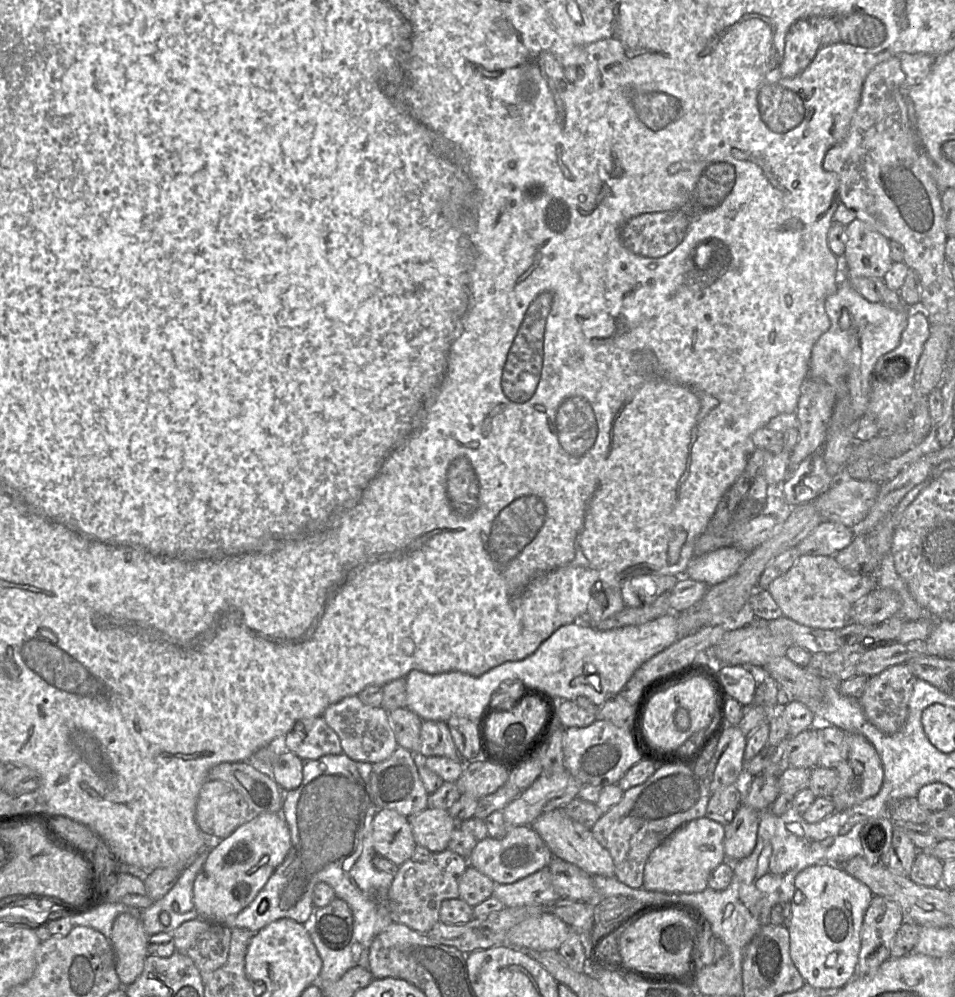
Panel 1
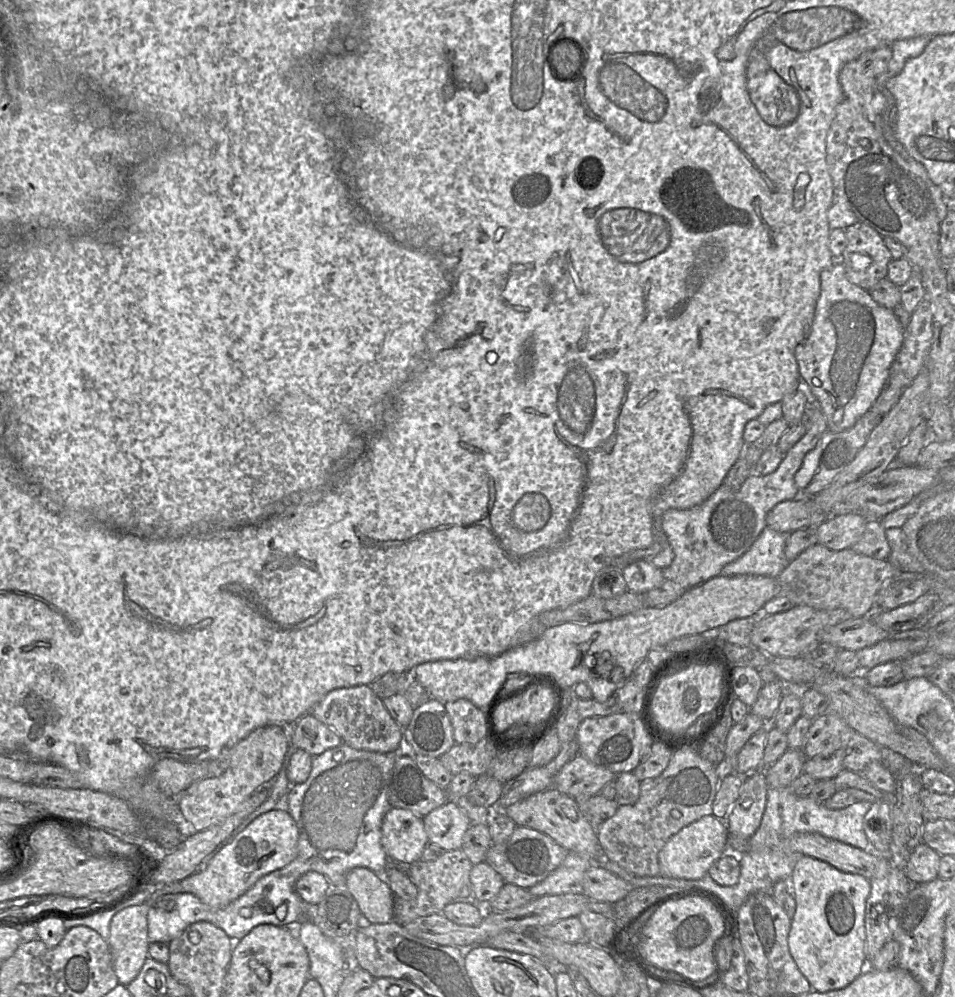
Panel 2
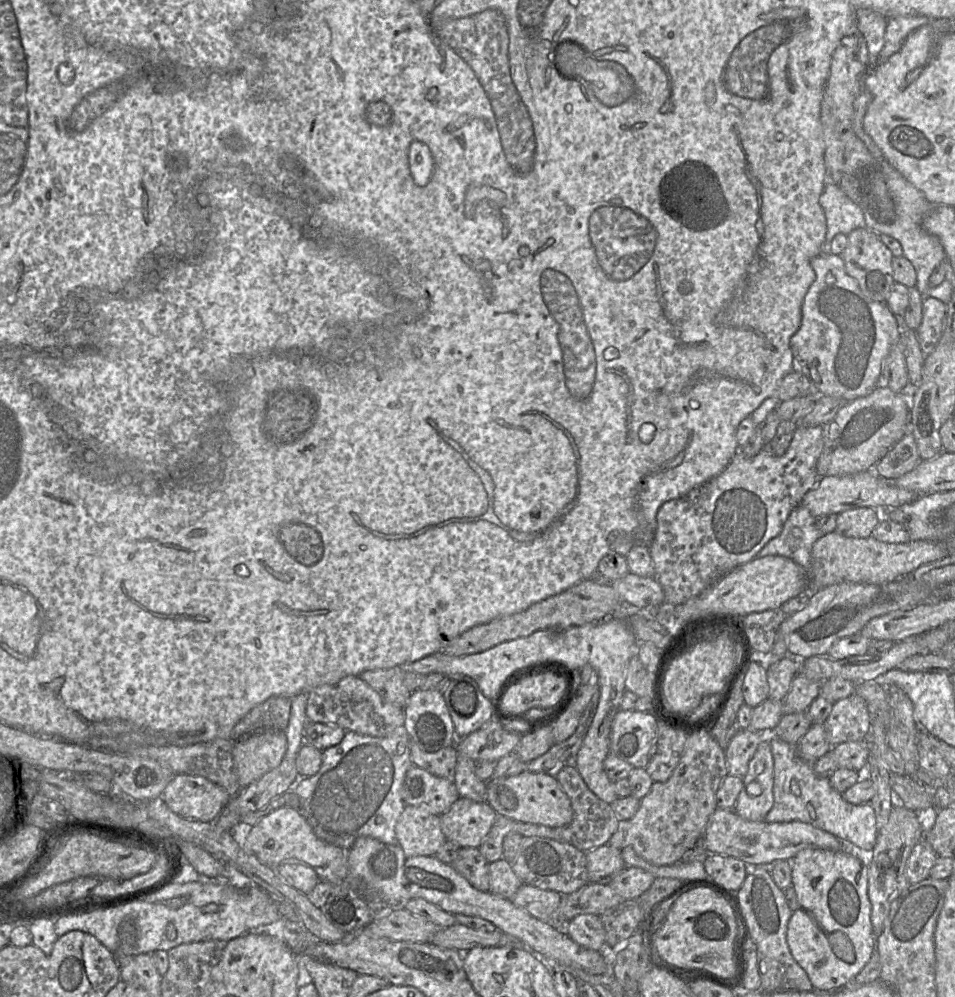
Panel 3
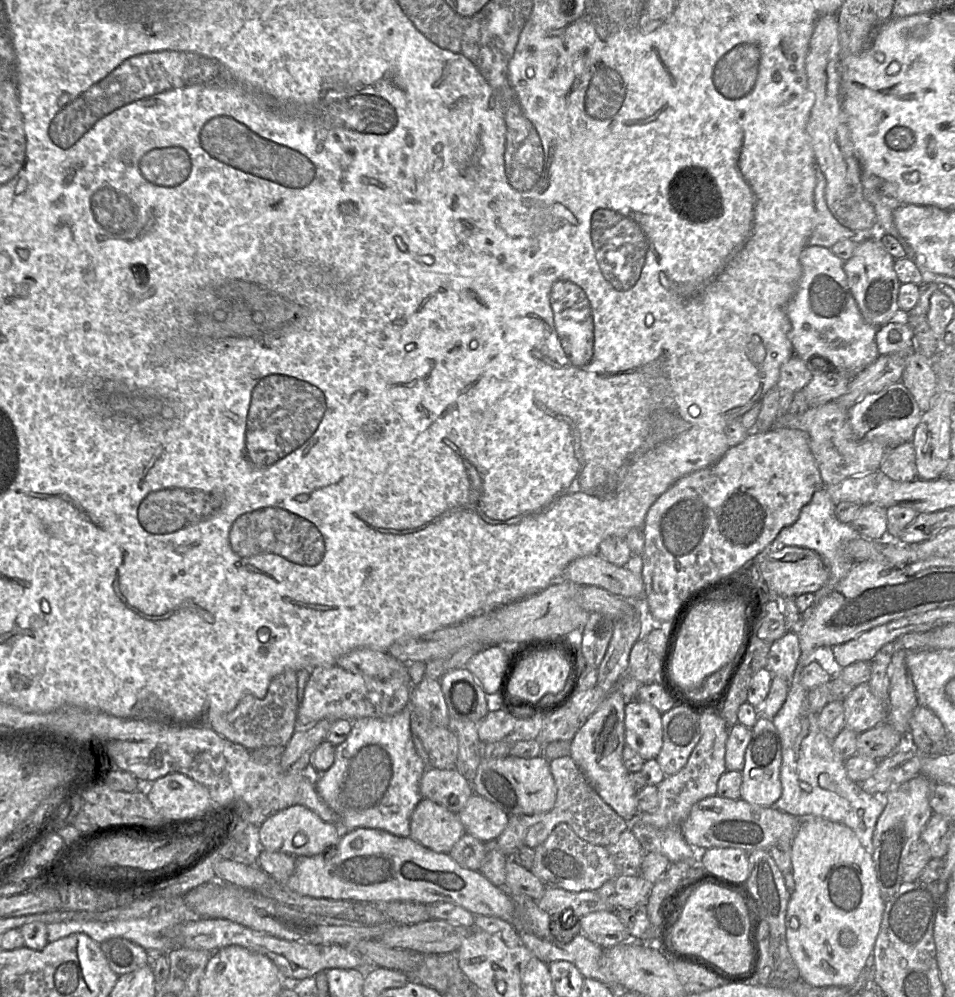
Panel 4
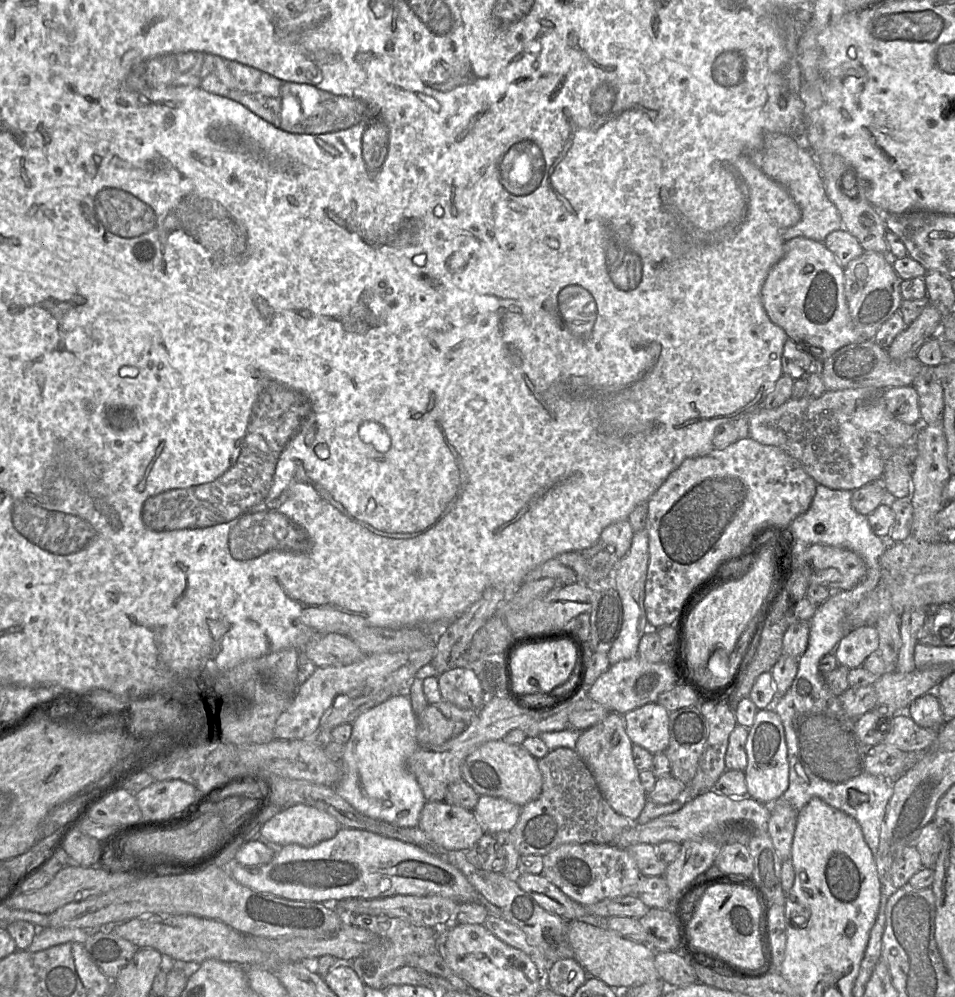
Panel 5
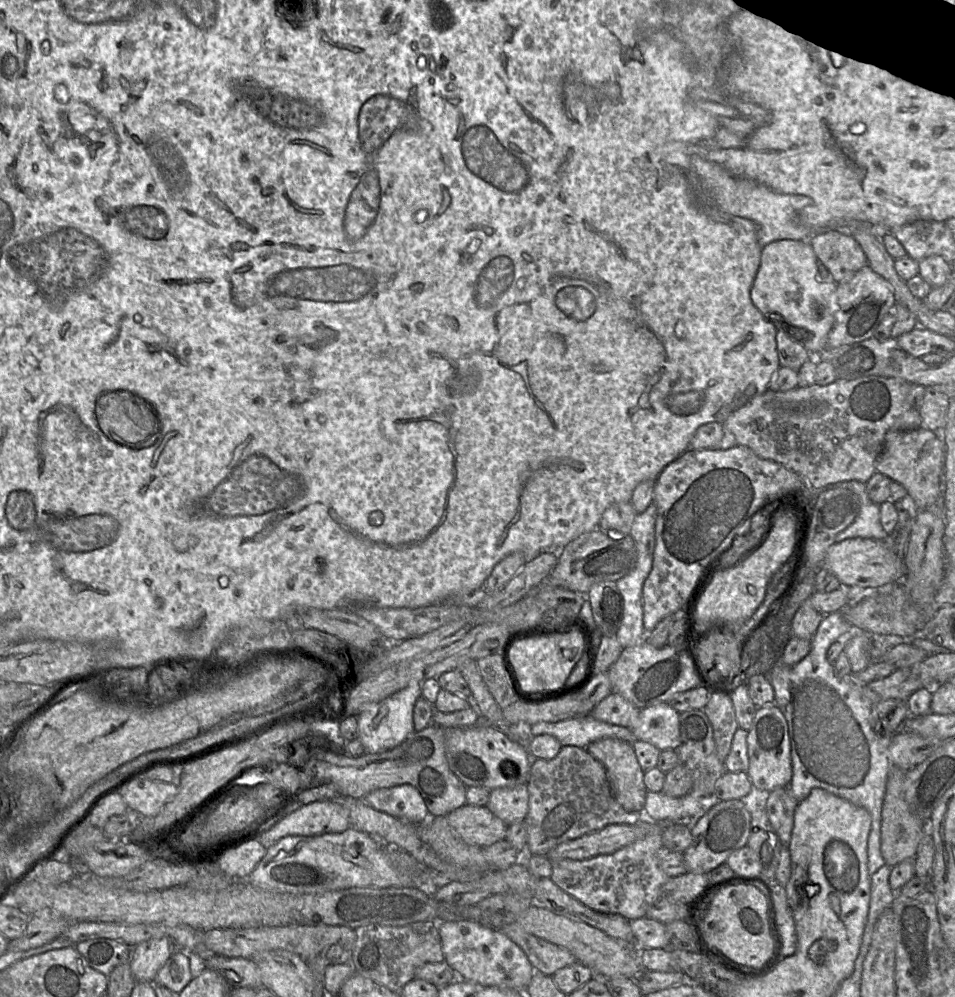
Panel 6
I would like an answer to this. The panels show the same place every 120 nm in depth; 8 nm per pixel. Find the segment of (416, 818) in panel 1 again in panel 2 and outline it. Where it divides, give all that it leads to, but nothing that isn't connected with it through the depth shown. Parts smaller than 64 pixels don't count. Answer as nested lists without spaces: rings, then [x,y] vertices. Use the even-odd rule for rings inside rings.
[[[447,801],[422,817],[429,843],[445,851],[461,849],[463,836],[471,826],[465,812],[455,801]]]

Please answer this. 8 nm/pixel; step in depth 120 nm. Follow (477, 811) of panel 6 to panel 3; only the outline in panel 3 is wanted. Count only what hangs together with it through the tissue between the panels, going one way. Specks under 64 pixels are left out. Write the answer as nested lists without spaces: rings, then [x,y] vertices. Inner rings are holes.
[[[405,806],[396,822],[395,834],[407,856],[434,856],[446,842],[440,816],[420,806]]]

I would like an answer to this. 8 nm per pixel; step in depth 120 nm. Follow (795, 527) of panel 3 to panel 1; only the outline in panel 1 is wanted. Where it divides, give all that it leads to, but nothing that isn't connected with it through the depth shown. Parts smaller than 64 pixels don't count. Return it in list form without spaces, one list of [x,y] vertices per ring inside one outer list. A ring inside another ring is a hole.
[[[729,546],[694,556],[684,576],[705,582],[709,587],[715,586],[732,576],[749,553]]]

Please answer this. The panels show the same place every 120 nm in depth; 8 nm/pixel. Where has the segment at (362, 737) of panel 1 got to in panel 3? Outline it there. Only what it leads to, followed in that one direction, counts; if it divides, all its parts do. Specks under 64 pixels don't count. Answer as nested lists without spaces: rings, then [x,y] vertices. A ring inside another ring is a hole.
[[[346,676],[334,685],[322,685],[307,694],[308,722],[337,725],[360,735],[384,737],[404,725],[404,708],[385,701],[359,676]]]

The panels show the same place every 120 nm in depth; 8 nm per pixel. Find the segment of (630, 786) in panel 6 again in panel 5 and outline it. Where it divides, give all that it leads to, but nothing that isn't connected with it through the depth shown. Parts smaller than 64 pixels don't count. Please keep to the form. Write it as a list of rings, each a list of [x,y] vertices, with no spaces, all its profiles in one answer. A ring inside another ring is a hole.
[[[609,712],[602,721],[581,731],[575,750],[587,764],[609,805],[618,814],[636,820],[646,804],[647,792],[640,782],[640,771],[633,760],[632,745],[623,715]]]

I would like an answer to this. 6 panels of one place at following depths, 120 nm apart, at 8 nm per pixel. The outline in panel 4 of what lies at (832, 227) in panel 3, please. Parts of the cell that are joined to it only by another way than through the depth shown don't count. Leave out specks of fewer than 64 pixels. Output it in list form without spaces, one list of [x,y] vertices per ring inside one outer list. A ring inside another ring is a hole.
[[[817,164],[817,183],[814,189],[816,220],[814,229],[808,239],[808,245],[831,248],[841,239],[851,239],[859,243],[865,239],[876,237],[875,231],[853,231],[843,226],[833,215],[825,199],[826,180]]]

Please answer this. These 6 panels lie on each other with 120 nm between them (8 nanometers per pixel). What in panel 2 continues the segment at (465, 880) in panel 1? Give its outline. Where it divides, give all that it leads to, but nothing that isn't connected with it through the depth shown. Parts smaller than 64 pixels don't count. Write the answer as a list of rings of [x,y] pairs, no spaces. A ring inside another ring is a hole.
[[[486,862],[472,866],[470,883],[472,901],[479,906],[487,905],[505,884],[501,875]]]

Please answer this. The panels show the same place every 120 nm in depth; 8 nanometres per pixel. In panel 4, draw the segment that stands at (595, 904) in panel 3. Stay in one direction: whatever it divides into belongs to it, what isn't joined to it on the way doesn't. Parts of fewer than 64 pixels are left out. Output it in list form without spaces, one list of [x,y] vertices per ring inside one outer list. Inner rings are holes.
[[[641,876],[617,877],[605,882],[596,891],[612,908],[631,908],[645,904],[654,884]]]

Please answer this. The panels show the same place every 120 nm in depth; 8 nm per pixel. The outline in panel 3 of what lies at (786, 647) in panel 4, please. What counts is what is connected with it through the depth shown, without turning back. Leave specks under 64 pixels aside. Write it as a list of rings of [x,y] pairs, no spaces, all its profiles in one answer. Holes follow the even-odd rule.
[[[787,654],[767,666],[766,675],[769,686],[769,699],[783,701],[790,689],[792,680],[800,670],[800,662],[801,660],[798,660],[798,658]]]

